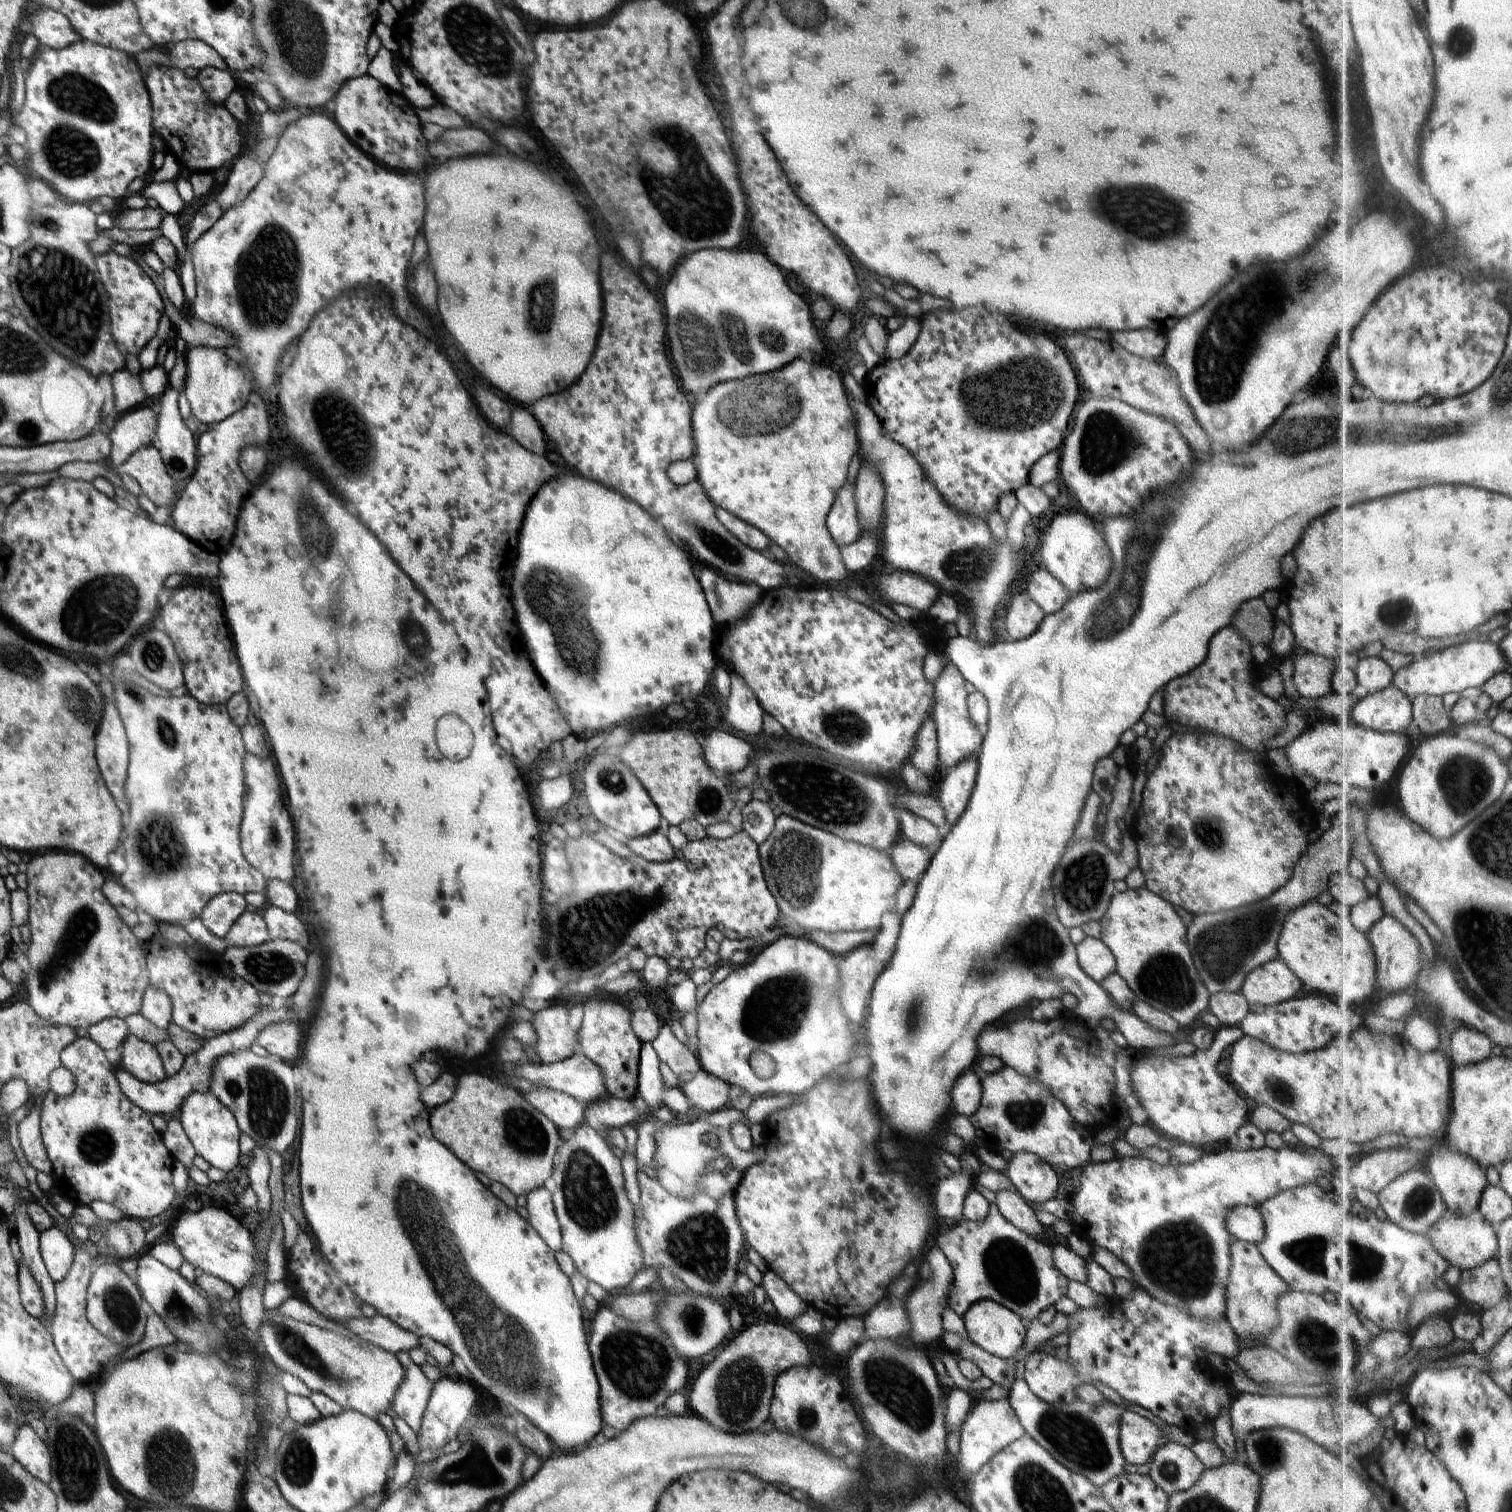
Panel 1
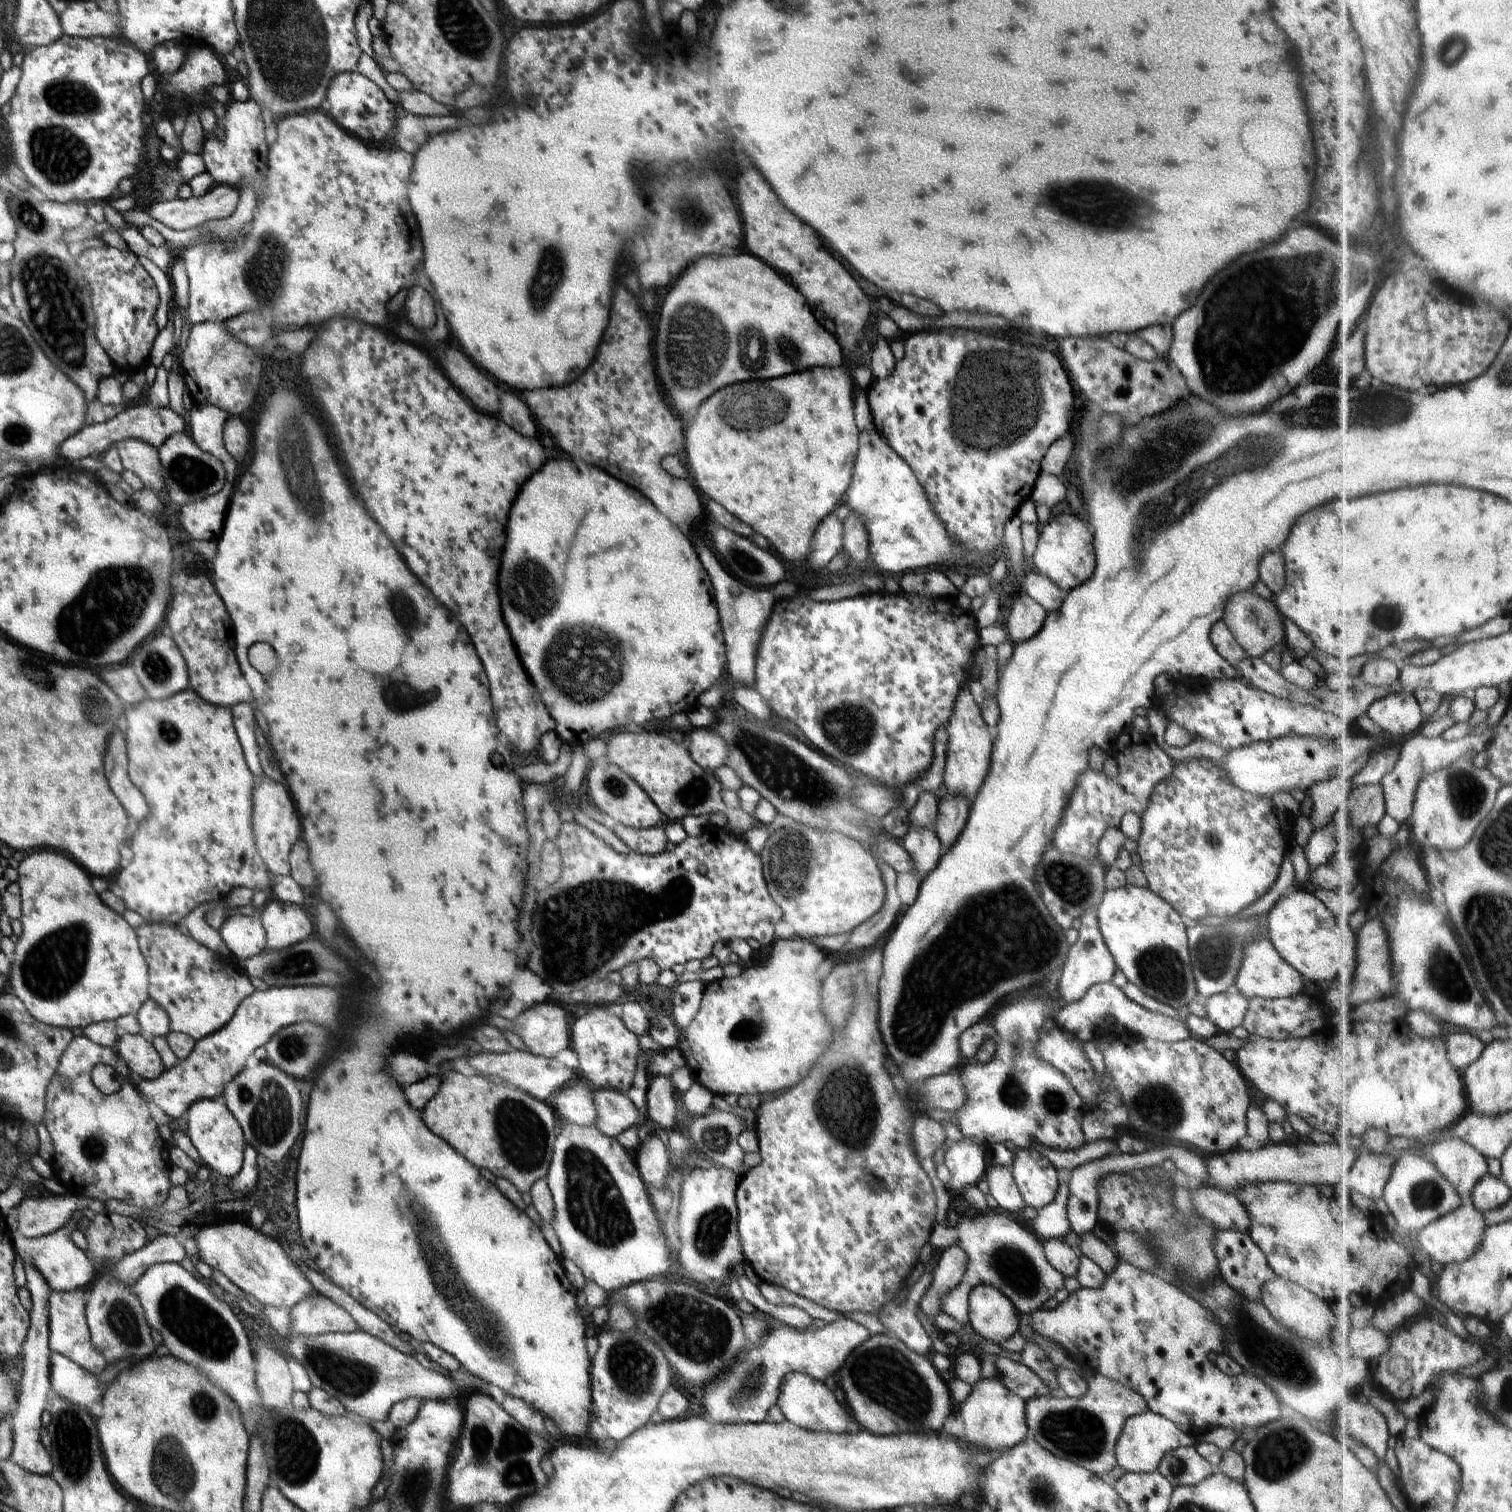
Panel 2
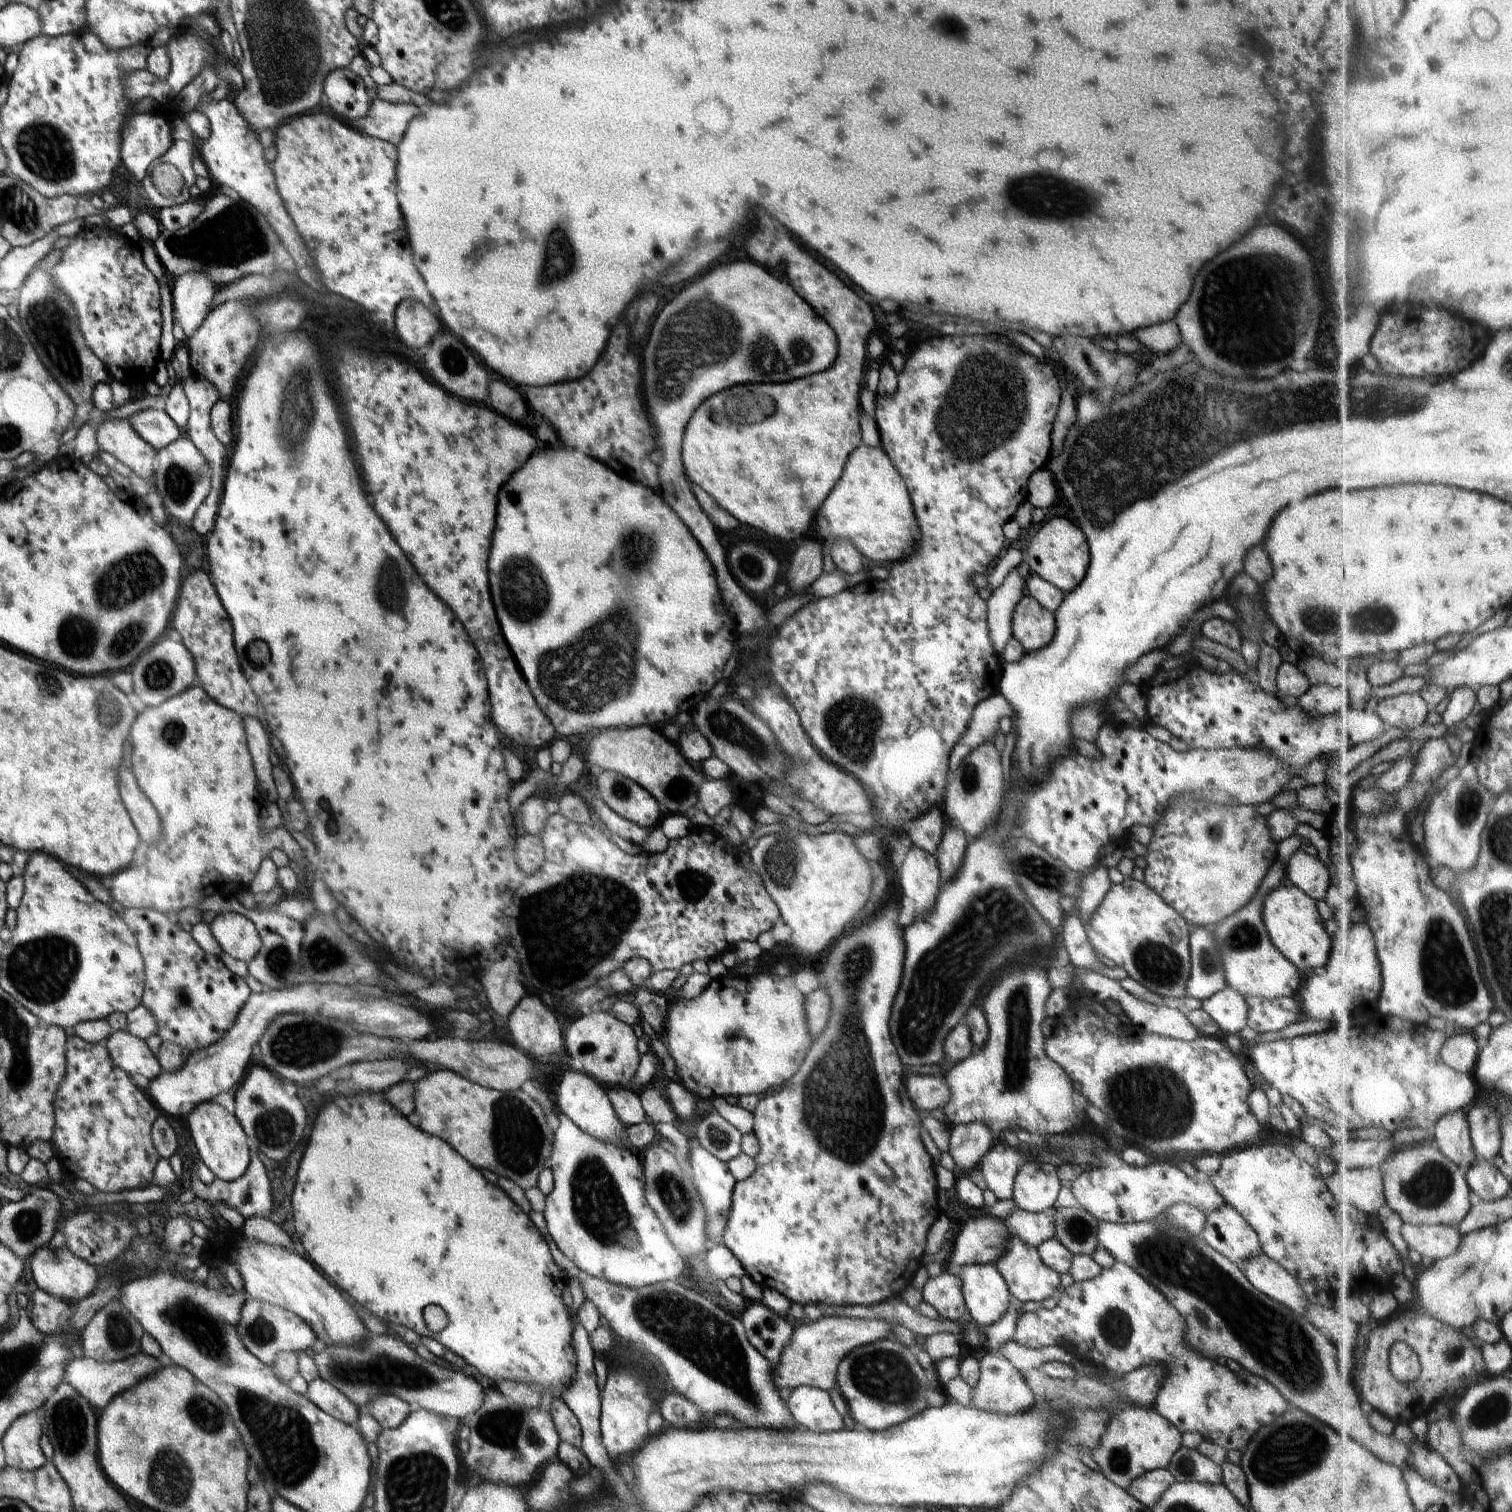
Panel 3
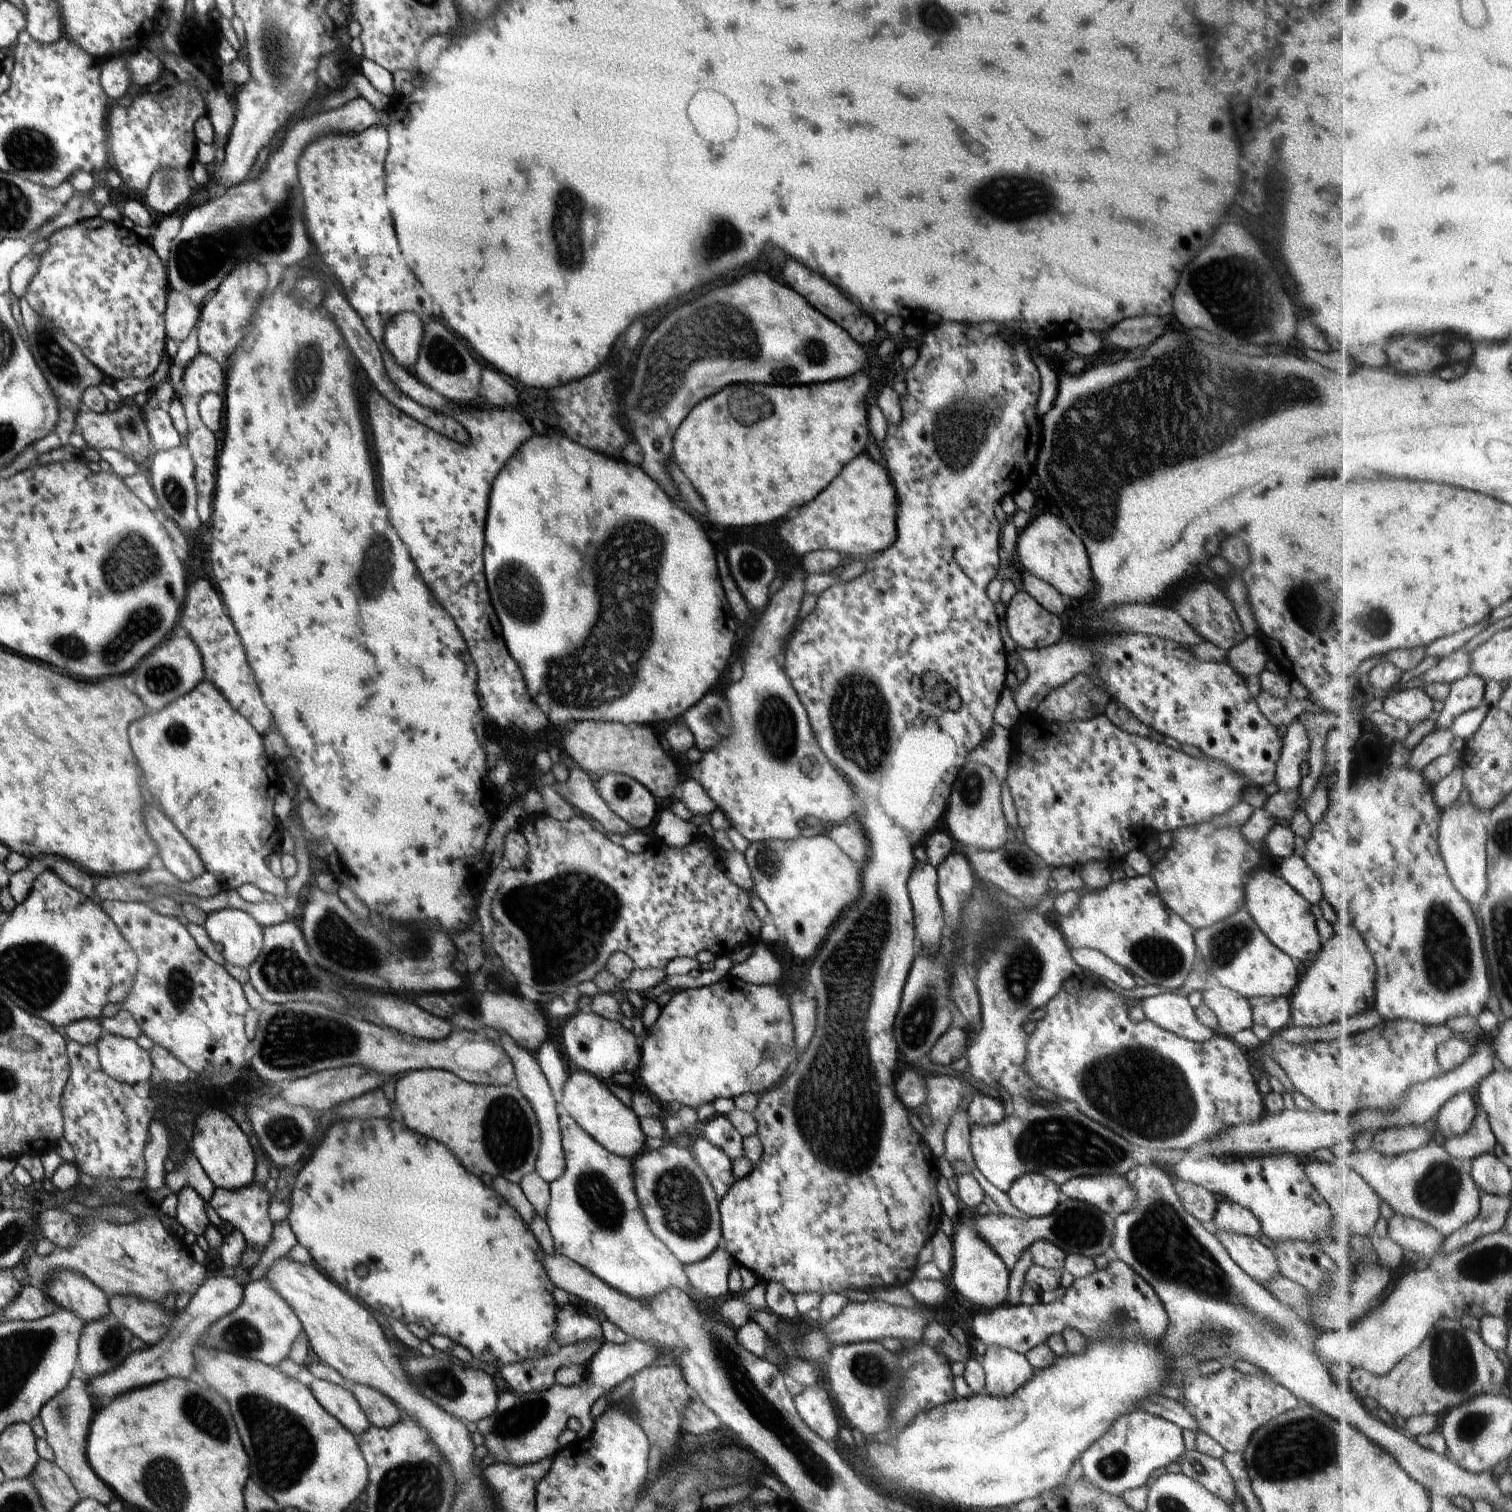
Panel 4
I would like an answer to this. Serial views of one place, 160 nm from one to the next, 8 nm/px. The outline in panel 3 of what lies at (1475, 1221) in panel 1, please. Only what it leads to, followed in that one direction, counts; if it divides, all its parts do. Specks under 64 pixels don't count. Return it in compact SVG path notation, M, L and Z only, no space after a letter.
M1460 1225L1402 1226L1402 1235L1409 1248L1417 1250L1434 1261L1454 1256L1462 1247L1465 1235Z

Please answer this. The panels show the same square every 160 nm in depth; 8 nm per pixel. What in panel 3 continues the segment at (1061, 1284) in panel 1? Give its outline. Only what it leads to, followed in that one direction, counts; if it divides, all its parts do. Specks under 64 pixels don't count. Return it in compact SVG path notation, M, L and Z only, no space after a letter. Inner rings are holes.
M1012 1235L1007 1238L1007 1245L1002 1254L998 1257L998 1260L990 1264L993 1264L996 1270L1004 1277L1013 1299L1018 1304L1029 1300L1042 1302L1046 1298L1056 1297L1059 1294L1056 1288L1061 1284L1061 1274L1047 1267L1041 1261L1037 1247L1028 1246L1017 1236ZM942 1272L939 1277L928 1279L923 1288L923 1300L931 1304L940 1318L946 1320L970 1320L970 1314L964 1306L962 1294L960 1294L960 1277L956 1273Z

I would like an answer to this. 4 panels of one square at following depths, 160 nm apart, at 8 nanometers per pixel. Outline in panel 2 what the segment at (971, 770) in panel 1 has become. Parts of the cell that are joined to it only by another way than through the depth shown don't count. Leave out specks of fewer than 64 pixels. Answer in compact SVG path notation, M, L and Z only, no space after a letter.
M942 793L939 797L935 833L944 851L947 851L964 830L971 806L969 800L962 795Z

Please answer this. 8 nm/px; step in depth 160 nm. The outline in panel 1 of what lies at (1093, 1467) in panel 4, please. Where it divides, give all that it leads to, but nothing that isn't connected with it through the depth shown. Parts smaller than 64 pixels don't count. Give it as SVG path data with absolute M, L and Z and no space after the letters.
M1124 1411L1120 1417L1119 1447L1126 1463L1146 1464L1162 1438L1187 1447L1196 1442L1188 1431L1164 1422L1153 1423L1132 1411Z

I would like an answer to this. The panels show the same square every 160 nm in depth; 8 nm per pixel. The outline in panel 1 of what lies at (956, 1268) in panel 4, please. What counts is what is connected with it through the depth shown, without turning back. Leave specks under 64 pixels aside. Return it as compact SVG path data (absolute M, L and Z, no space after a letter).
M986 1299L972 1304L962 1318L970 1342L1005 1361L1011 1362L1018 1357L1026 1336L1027 1323L1015 1312L993 1300Z

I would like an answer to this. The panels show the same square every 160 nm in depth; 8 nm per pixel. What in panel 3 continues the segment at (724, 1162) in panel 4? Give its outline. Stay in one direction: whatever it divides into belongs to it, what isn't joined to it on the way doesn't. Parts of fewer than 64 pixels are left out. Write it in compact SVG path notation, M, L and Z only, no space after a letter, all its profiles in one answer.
M690 1140L690 1155L688 1156L688 1170L692 1172L692 1184L697 1189L698 1196L702 1201L704 1212L707 1215L706 1234L708 1240L720 1240L723 1237L727 1218L733 1201L733 1192L737 1181L732 1176L729 1168L710 1154L697 1142Z

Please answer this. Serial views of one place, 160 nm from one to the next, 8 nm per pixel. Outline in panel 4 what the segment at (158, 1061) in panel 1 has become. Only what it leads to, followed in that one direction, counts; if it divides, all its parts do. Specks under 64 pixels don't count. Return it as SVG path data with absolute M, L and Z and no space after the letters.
M104 1034L95 1047L100 1066L108 1076L132 1086L150 1080L153 1064L149 1051L138 1046L135 1040Z

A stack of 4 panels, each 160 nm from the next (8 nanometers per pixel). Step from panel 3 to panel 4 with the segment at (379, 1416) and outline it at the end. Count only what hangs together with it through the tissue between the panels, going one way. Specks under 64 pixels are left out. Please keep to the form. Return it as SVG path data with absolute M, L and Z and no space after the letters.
M355 1383L350 1392L372 1425L387 1429L401 1420L401 1410L380 1391Z

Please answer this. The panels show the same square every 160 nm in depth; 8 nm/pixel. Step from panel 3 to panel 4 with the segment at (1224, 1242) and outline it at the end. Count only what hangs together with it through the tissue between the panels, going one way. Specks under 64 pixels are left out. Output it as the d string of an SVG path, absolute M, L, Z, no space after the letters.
M1228 1199L1218 1202L1209 1226L1212 1230L1260 1238L1259 1220L1247 1209Z

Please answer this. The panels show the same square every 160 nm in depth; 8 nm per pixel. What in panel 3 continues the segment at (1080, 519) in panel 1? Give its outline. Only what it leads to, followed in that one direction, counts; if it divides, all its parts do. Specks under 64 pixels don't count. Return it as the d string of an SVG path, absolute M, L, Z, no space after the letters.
M1047 518L1046 522L1035 527L1028 536L1027 555L1031 573L1042 577L1065 594L1081 583L1091 561L1086 537L1070 518Z

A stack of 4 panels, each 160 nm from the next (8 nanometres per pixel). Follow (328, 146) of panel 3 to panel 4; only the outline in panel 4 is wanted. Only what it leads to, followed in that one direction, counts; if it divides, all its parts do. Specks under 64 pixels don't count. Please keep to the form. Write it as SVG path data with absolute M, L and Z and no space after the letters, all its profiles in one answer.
M374 125L361 133L326 133L304 147L298 160L298 180L306 200L304 226L318 256L340 280L347 301L376 341L392 382L414 402L446 414L460 408L460 404L456 406L421 383L394 360L384 344L384 329L393 316L400 312L432 314L432 298L404 264L386 206L384 158L388 154L388 142L388 131Z

